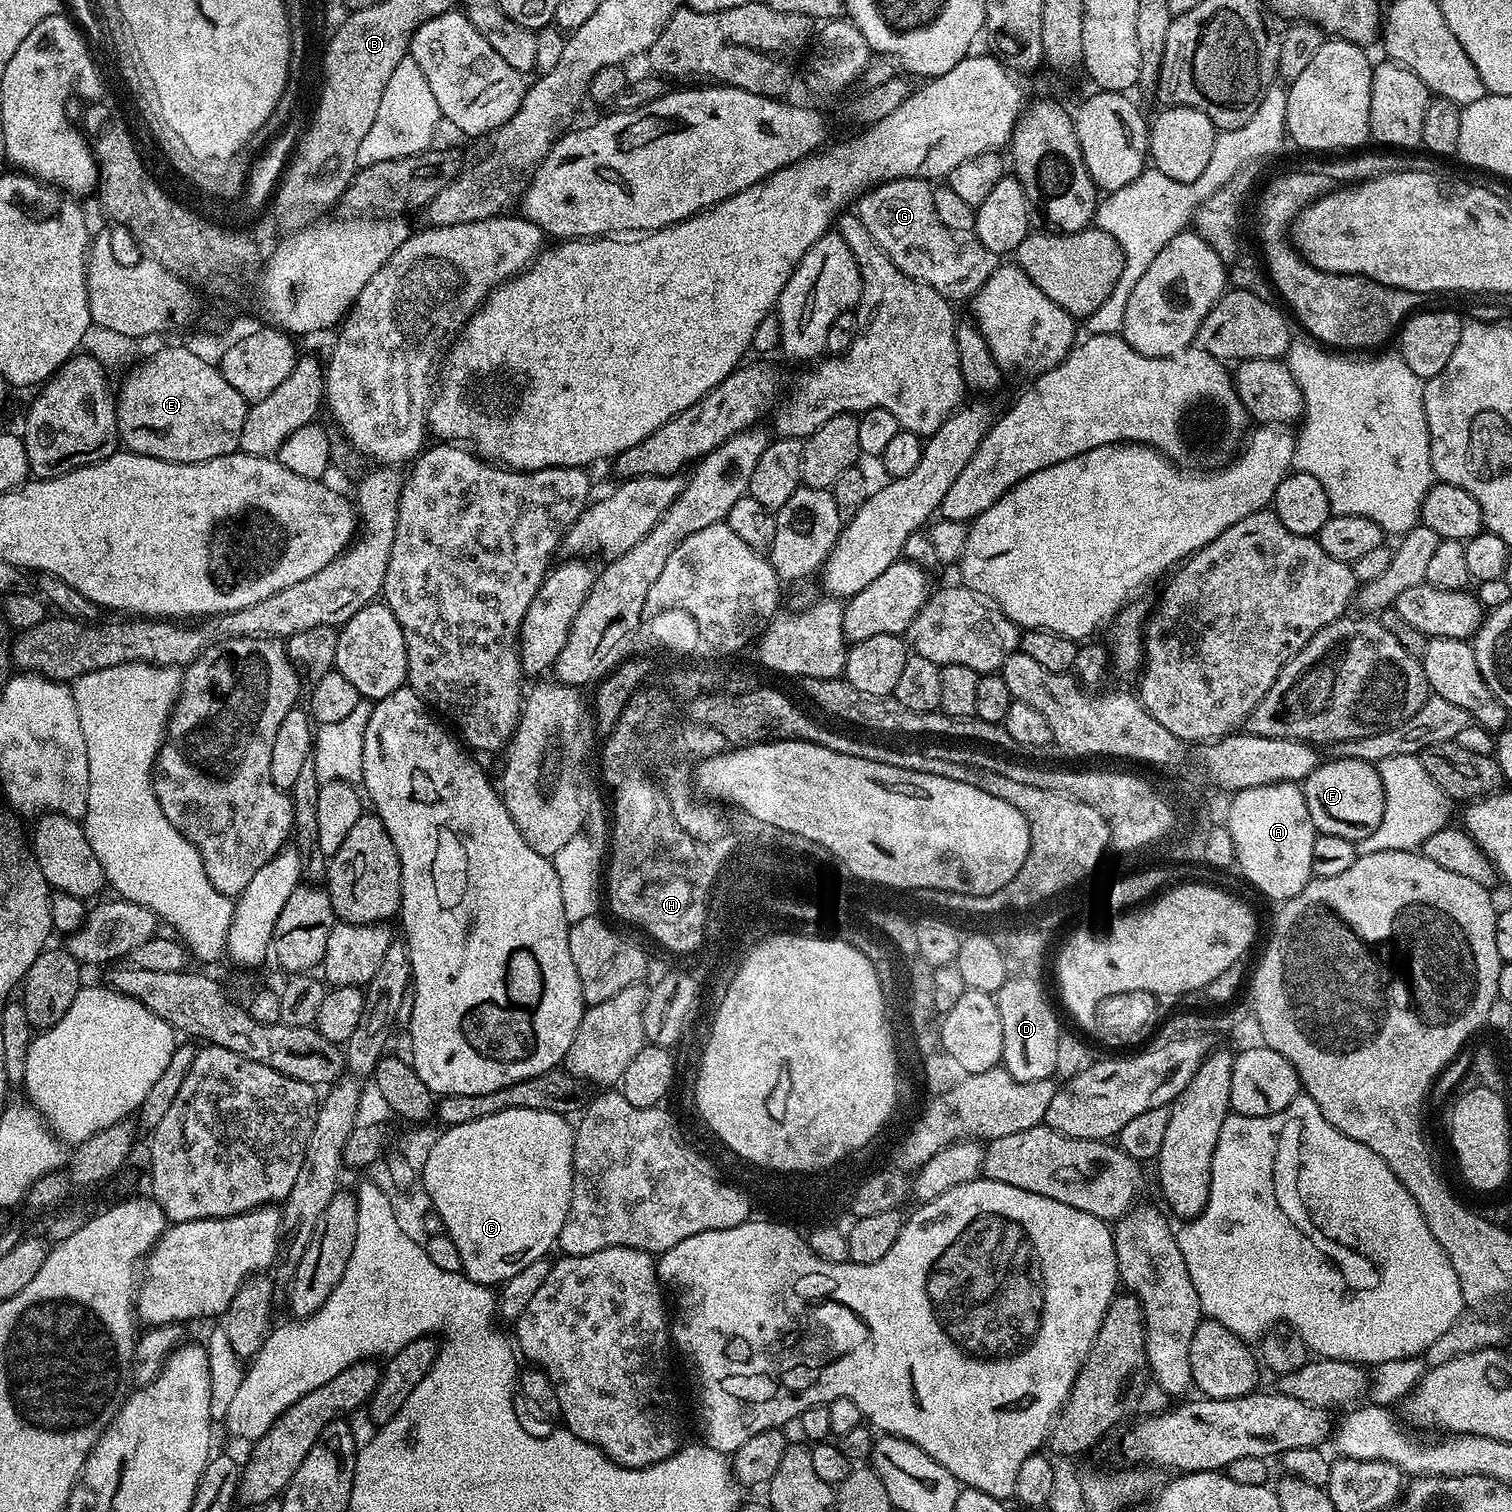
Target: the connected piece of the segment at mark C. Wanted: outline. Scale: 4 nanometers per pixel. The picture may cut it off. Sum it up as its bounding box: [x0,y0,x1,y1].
[422,1108,574,1286]

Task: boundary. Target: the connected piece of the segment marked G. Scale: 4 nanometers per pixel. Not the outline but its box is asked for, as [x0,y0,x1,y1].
[854,176,1001,302]

